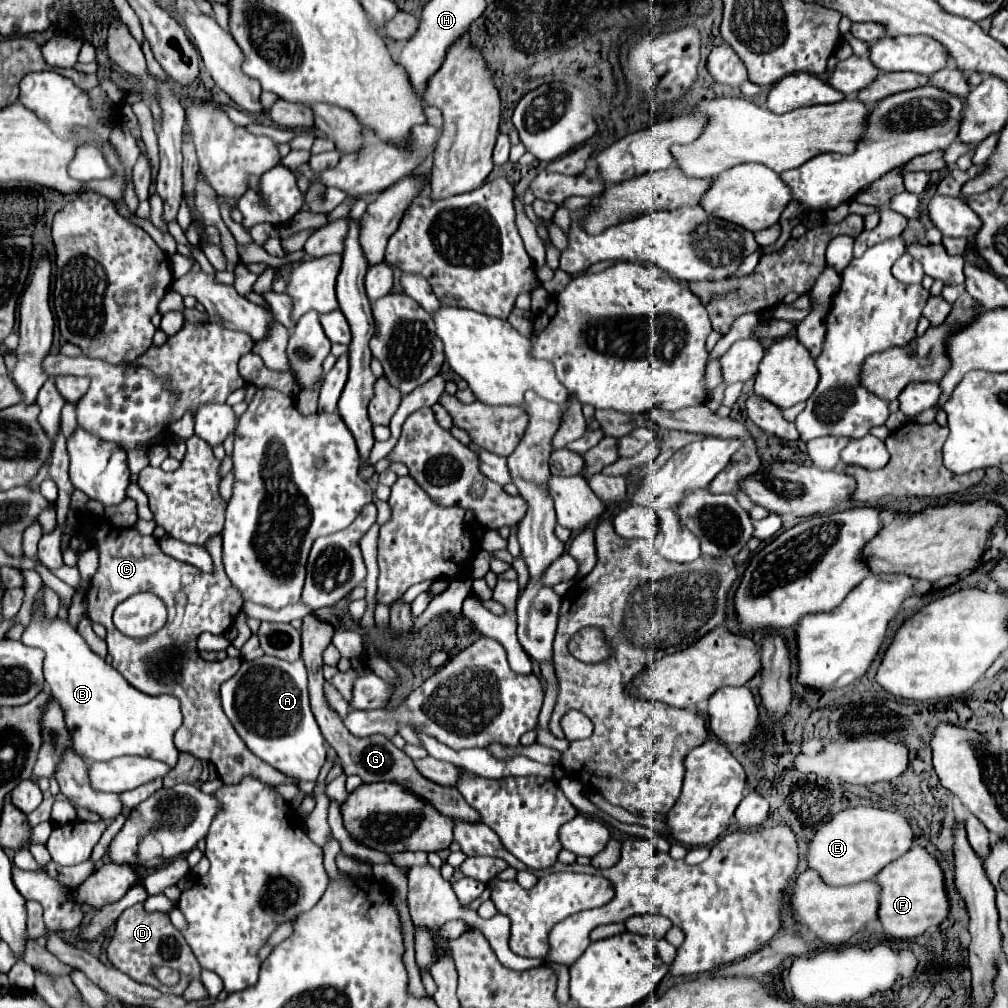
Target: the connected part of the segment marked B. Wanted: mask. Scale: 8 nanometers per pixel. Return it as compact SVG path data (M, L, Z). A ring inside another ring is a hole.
M44 601L40 603L32 603L32 615L36 611L42 611L40 619L30 619L30 625L24 629L22 633L22 643L28 647L38 647L46 653L46 671L44 671L44 679L52 689L52 695L60 701L60 705L64 707L64 717L68 723L68 729L72 731L72 739L74 739L74 747L76 753L88 761L108 761L120 755L142 755L142 757L152 757L152 759L160 759L168 765L176 765L178 761L178 749L174 747L174 733L182 723L182 713L180 713L180 705L178 699L172 695L158 695L158 697L150 697L146 693L140 693L138 689L132 689L126 679L112 667L108 665L102 657L98 657L88 643L84 641L84 637L78 633L76 627L72 627L68 623L68 619L60 619L54 617L50 619L46 615L46 605Z

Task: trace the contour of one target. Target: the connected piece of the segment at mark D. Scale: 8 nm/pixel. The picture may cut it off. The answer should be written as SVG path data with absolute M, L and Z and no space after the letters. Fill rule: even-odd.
M136 903L132 907L128 907L118 923L116 923L116 931L114 937L108 945L108 959L110 963L120 969L122 973L126 973L130 979L144 983L144 985L152 985L162 993L184 993L184 989L188 987L188 983L200 975L200 967L196 965L196 957L192 955L188 943L184 941L182 933L170 923L166 913L154 911L148 913L144 909L142 903ZM156 965L166 965L170 969L176 969L180 973L180 983L174 987L168 987L164 983L158 981L158 977L154 975L154 967Z

